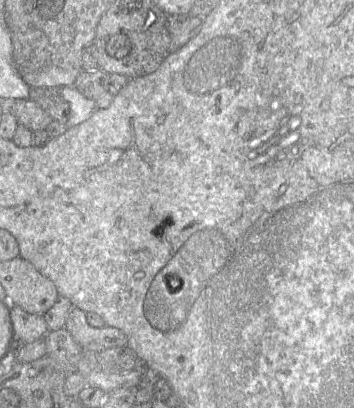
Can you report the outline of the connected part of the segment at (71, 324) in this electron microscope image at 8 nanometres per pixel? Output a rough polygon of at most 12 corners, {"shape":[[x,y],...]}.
{"shape":[[70,311],[65,328],[83,350],[128,344],[122,330],[91,326],[87,313]]}

